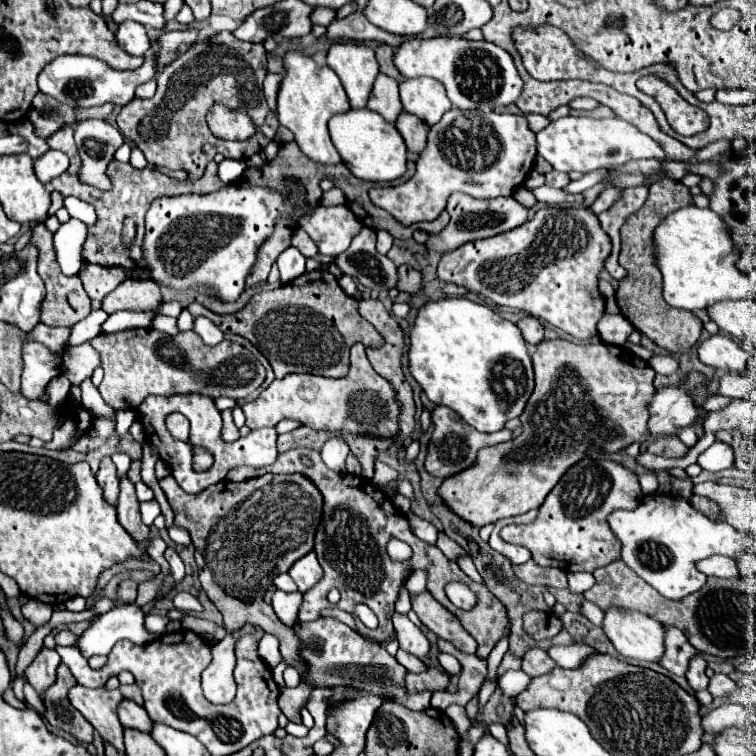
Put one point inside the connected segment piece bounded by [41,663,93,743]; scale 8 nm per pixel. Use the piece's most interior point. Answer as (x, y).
(59, 713)

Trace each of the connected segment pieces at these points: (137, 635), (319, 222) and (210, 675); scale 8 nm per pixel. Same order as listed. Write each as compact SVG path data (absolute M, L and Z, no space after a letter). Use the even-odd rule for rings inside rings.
M117 605L109 613L97 617L79 637L77 647L85 659L93 655L107 655L117 641L131 641L145 645L157 635L147 633L143 625L143 611L137 605Z
M339 205L317 207L315 211L299 219L299 227L309 233L321 255L335 257L349 247L351 239L359 233L363 225L357 221L349 207Z
M227 635L225 639L213 645L213 663L203 671L203 693L211 703L229 703L235 697L235 637Z

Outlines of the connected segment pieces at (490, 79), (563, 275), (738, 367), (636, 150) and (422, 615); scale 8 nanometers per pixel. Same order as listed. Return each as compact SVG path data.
M403 39L393 55L393 63L403 77L433 77L445 85L447 97L457 109L493 111L495 107L515 103L521 95L521 77L513 65L511 55L487 41L451 39Z
M541 207L535 211L533 219L525 221L521 227L507 233L495 235L491 239L469 241L449 253L441 255L437 275L445 283L455 283L467 287L473 293L479 293L491 299L497 305L513 307L525 311L537 319L543 319L565 333L573 335L579 341L597 337L597 323L605 315L605 299L597 289L599 273L611 251L609 235L601 229L597 215L589 207Z
M717 333L699 345L699 359L701 359L701 363L711 365L715 369L743 373L743 371L747 371L749 357L741 349L741 345L735 343L729 335Z
M563 117L549 123L543 131L537 133L537 153L551 163L553 169L569 173L581 171L589 173L609 165L621 165L638 159L657 159L665 161L667 155L651 137L647 137L619 117L611 119L593 119L593 117Z
M429 591L411 597L411 603L413 611L429 631L433 631L441 639L451 641L461 653L475 654L475 639L463 629L457 617L447 611Z

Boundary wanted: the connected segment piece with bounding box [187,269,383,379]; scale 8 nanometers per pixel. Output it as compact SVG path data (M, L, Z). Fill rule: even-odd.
M317 269L311 273L303 273L295 281L273 289L273 291L261 291L249 299L249 303L233 313L233 315L217 315L209 309L205 309L199 303L193 303L187 307L195 317L203 315L211 319L223 333L235 333L245 339L249 339L271 363L275 379L283 379L289 373L311 373L321 377L345 377L349 371L349 349L355 343L363 343L365 347L381 347L383 337L373 329L369 321L365 321L357 311L357 299L347 297L343 289L339 289L337 279L327 269Z

